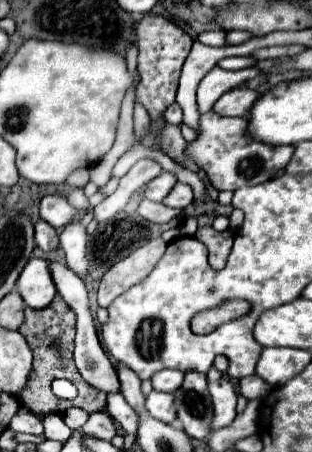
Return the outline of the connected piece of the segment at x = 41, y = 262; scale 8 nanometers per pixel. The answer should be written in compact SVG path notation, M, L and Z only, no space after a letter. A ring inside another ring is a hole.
M30 259L16 283L16 291L32 309L48 307L48 303L52 303L58 293L48 265L50 261L46 259Z

